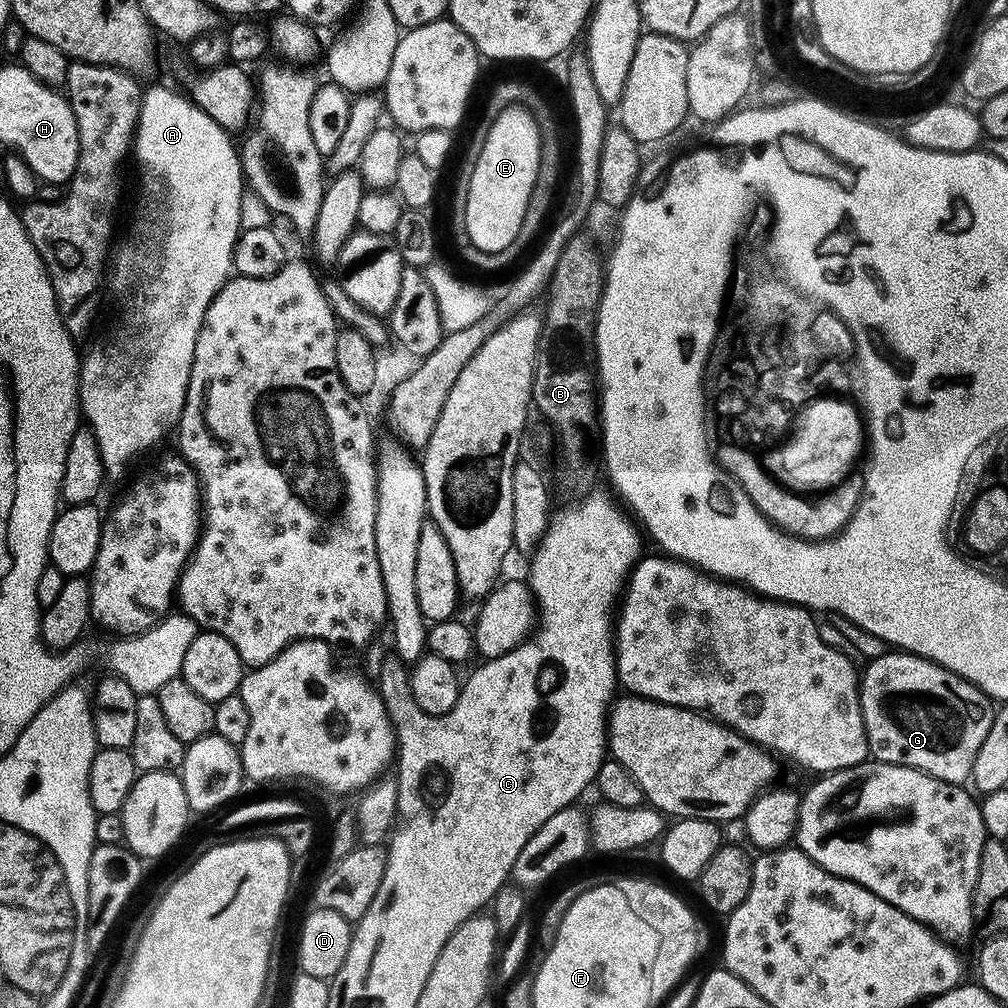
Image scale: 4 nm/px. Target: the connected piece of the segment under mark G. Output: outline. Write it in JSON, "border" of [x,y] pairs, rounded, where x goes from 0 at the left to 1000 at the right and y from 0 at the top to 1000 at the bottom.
{"border":[[[877,645],[852,668],[855,716],[866,755],[909,762],[932,774],[955,779],[964,769],[966,754],[982,725],[986,695],[968,679],[928,659],[917,651],[896,645]]]}

